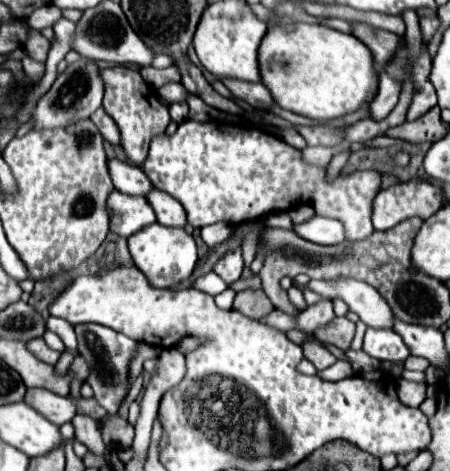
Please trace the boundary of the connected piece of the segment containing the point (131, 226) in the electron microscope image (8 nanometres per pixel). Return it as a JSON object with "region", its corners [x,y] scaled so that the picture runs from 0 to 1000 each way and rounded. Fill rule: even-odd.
{"region":[[[253,403],[240,416],[240,450],[244,450],[244,488],[276,505],[347,471],[347,454],[324,420],[271,412],[262,403]]]}

